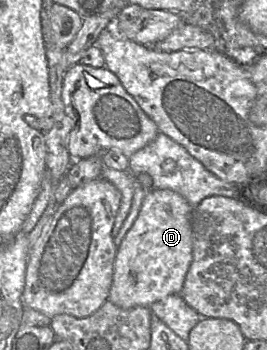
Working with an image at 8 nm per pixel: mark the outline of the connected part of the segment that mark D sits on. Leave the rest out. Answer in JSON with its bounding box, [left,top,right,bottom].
[108,189,193,309]

